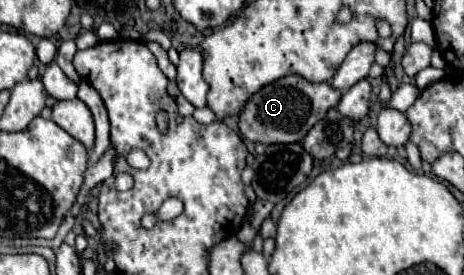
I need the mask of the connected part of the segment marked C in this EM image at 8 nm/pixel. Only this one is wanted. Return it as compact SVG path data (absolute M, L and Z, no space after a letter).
M286 75L264 85L244 103L238 113L238 127L240 133L252 143L298 143L328 113L328 109L338 105L338 101L340 93L336 93L330 83L310 83L298 75Z

